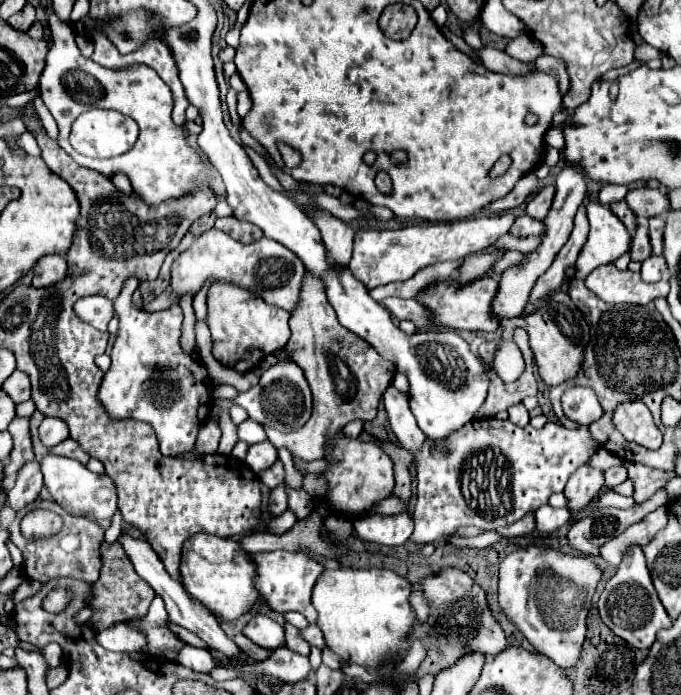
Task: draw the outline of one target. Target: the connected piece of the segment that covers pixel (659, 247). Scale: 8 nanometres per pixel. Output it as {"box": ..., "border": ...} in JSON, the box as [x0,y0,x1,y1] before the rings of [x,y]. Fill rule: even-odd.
{"box":[649,216,665,254],"border":[[[655,216],[649,220],[649,238],[653,254],[663,254],[663,218],[665,216]]]}

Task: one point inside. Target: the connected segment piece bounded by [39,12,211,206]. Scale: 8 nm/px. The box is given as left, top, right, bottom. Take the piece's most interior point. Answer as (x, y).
(162, 160)

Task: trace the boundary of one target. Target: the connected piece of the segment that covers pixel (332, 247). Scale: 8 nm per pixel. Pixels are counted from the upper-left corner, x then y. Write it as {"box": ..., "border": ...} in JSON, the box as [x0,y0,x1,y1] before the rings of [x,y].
{"box":[313,212,355,266],"border":[[[315,212],[313,222],[321,230],[321,238],[325,242],[329,260],[337,266],[347,266],[351,260],[355,232],[347,224],[343,224],[339,218],[335,218],[327,212]]]}

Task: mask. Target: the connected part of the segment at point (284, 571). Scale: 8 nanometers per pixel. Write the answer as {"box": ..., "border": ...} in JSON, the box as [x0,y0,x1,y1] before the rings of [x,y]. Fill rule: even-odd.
{"box":[251,552,323,624],"border":[[[263,552],[263,554],[251,554],[253,564],[257,566],[255,576],[255,590],[259,594],[259,600],[265,602],[273,612],[285,614],[285,612],[301,612],[309,624],[315,624],[317,612],[311,604],[311,590],[319,574],[323,572],[323,566],[311,560],[307,554],[301,552]]]}

